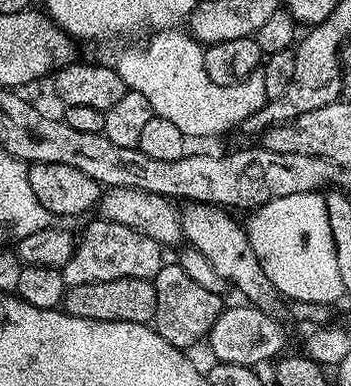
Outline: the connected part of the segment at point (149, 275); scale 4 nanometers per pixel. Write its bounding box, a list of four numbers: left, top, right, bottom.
[62,217,166,288]

